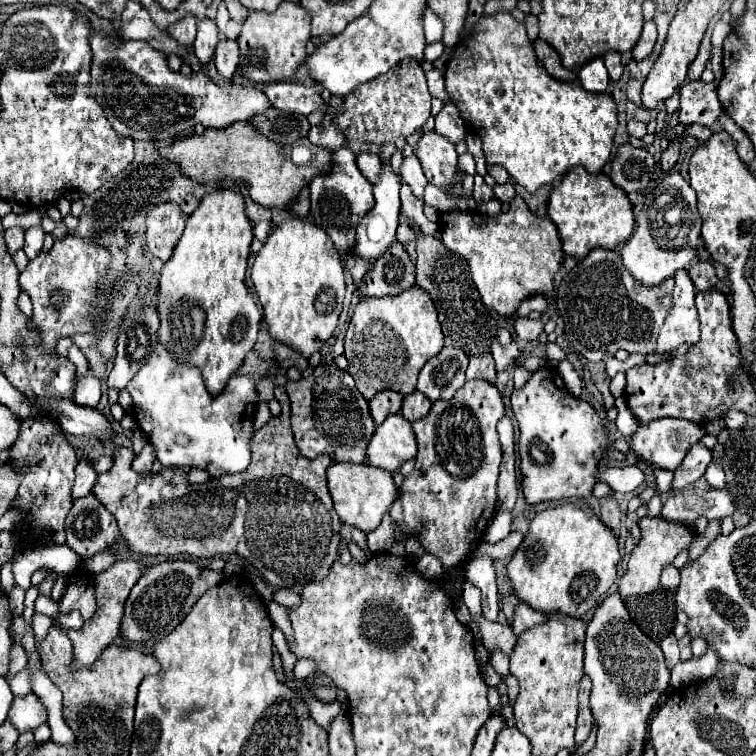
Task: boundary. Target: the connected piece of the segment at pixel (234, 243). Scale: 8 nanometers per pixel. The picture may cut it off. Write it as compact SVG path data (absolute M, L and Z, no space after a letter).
M218 189L204 195L198 209L186 219L186 229L172 257L162 267L158 291L158 337L180 363L192 363L202 371L206 389L212 395L220 395L228 379L238 371L246 353L256 343L256 333L262 321L262 311L246 287L246 263L252 237L252 221L246 215L242 193L234 189Z

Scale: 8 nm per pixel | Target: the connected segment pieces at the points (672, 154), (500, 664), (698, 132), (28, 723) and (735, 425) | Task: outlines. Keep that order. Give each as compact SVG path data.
M670 141L670 145L662 151L662 161L660 161L664 171L670 171L676 165L678 153L680 153L680 141Z
M492 653L490 655L490 665L494 667L494 671L504 679L506 675L510 675L510 659L504 653Z
M692 124L682 136L693 136L700 142L705 142L711 135L712 130L710 128L698 124Z
M34 693L26 695L26 697L16 697L10 705L8 717L6 717L16 731L30 731L36 729L38 725L46 723L46 709L44 705L38 701L38 697Z
M730 409L730 411L724 413L724 423L726 423L728 429L740 429L740 427L746 425L746 415L742 411Z

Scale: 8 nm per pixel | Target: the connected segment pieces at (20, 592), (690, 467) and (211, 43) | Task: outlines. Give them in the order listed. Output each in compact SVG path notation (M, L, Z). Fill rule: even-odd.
M14 587L14 589L8 593L8 601L10 601L10 611L20 615L20 613L22 613L22 607L24 607L24 589Z
M696 443L696 445L688 451L688 455L686 455L686 459L680 463L680 467L674 471L672 491L684 489L688 483L698 481L698 479L704 475L706 467L708 467L710 463L712 463L712 451L710 451L708 447L704 447L704 445L700 445L700 443Z
M212 19L198 21L198 35L194 41L194 53L202 65L206 65L218 43L218 25Z

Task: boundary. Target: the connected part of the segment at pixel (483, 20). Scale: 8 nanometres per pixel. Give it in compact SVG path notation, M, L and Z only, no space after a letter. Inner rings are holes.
M494 13L494 15L488 15L488 17L480 17L480 21L476 23L474 31L464 37L456 49L454 49L454 55L446 67L446 91L450 93L452 101L458 105L460 109L460 115L464 119L468 119L468 129L476 135L482 137L482 145L484 145L484 157L486 157L486 163L496 163L496 165L502 165L510 177L522 185L526 191L534 193L536 189L540 189L542 185L548 185L548 183L554 183L556 179L560 179L562 175L566 175L572 167L576 165L582 165L586 171L590 173L600 173L602 165L608 161L610 157L610 151L612 151L612 137L616 133L616 103L612 99L612 95L608 93L588 93L578 81L558 81L554 77L548 75L548 71L544 69L544 65L538 63L536 59L536 53L534 53L534 47L532 47L532 41L528 39L526 35L526 25L522 21L516 21L510 13Z

